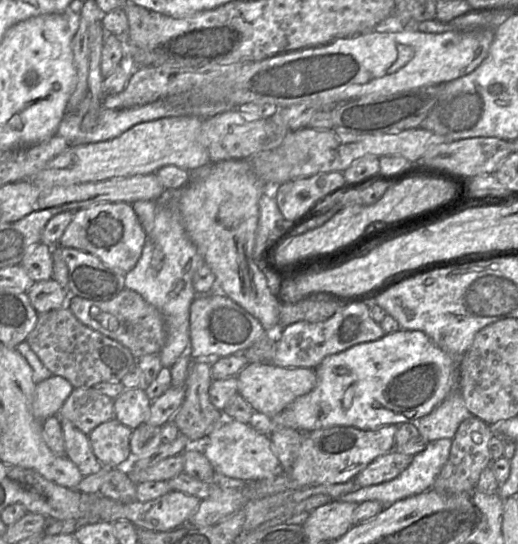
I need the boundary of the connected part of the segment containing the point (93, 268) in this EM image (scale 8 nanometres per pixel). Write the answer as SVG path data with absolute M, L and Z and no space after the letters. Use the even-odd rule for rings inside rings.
M61 248L68 268L68 293L93 301L108 301L125 288L125 274L106 266L96 256L74 248Z

